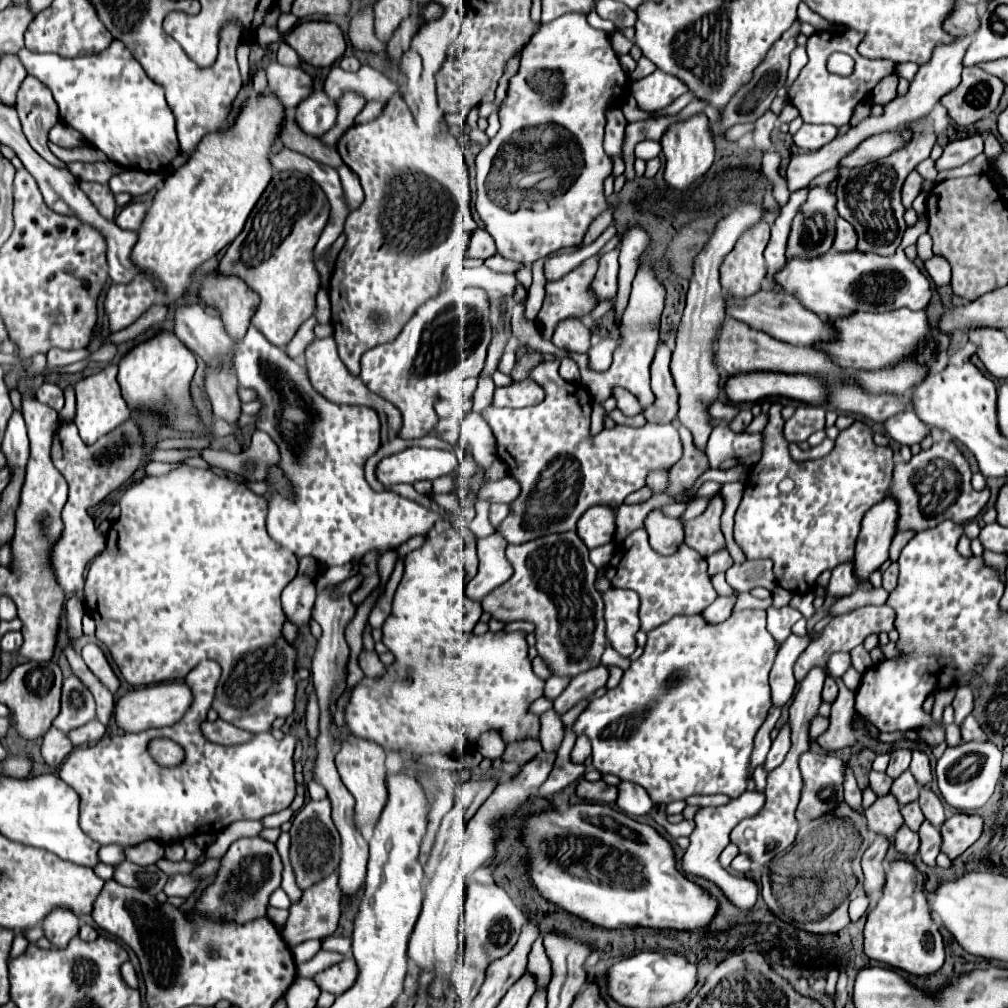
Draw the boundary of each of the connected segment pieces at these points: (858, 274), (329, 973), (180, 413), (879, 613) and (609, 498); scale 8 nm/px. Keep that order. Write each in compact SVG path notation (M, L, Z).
M926 216L920 222L910 226L904 232L902 246L892 256L878 256L874 252L830 252L816 256L814 260L786 260L784 268L774 274L776 284L790 296L798 298L798 302L812 310L818 316L850 316L852 312L888 312L896 308L924 310L930 302L930 282L916 268L912 260L904 254L904 244L916 242L922 232L926 232Z
M350 958L350 960L344 960L324 972L318 972L314 976L314 980L320 986L320 990L340 996L342 992L346 992L354 984L356 976L358 976L358 968L354 964L354 958Z
M160 330L150 340L134 346L120 360L118 384L128 406L134 408L154 408L168 416L168 426L178 430L202 430L196 412L192 410L190 380L196 370L196 356L168 330Z
M884 604L884 606L862 606L862 608L856 608L856 610L850 612L850 614L836 616L836 618L822 630L820 638L818 638L818 640L812 640L810 646L808 646L808 648L800 654L800 658L796 660L796 664L794 664L796 682L800 682L800 680L810 672L810 668L816 668L816 666L824 668L826 676L830 676L830 672L828 672L828 668L826 668L826 660L830 658L830 654L840 652L840 650L850 652L854 646L862 644L864 638L866 638L868 634L872 634L872 632L874 632L874 634L880 634L880 632L890 632L890 630L894 630L894 620L896 620L894 610L892 610L890 606L886 606L886 604Z
M554 360L554 362L542 362L538 368L532 370L529 378L536 380L538 384L544 386L546 390L546 398L544 402L532 406L532 408L522 408L522 410L510 410L510 408L484 408L482 410L482 418L488 422L488 426L492 428L494 436L496 436L496 442L502 442L502 446L508 446L508 458L514 458L514 472L510 470L510 474L514 474L514 478L518 478L518 484L522 488L522 492L518 494L518 500L514 500L514 504L510 504L510 514L506 516L506 520L496 528L496 532L500 532L508 542L512 540L536 540L540 536L546 536L546 534L554 534L554 532L568 532L568 530L576 530L576 522L578 518L594 504L606 504L606 506L612 506L612 508L618 508L624 498L628 494L632 494L634 490L640 490L644 484L646 484L646 476L648 472L652 470L670 470L680 458L682 458L682 442L680 442L680 436L678 436L678 428L674 424L644 424L640 428L634 428L634 426L616 426L612 430L602 430L600 434L592 436L590 434L590 412L592 412L592 398L590 394L586 392L586 388L582 388L580 384L574 384L574 382L566 382L560 374L558 374L558 366L560 362Z

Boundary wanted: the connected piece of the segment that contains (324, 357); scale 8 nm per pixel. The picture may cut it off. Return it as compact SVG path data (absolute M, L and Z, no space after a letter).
M324 338L324 340L314 340L308 348L306 348L306 368L308 368L308 376L312 386L328 400L332 400L334 404L346 404L346 406L368 406L370 410L374 410L378 416L386 416L388 422L388 438L396 438L402 426L402 414L398 412L398 408L394 408L394 404L386 402L384 398L380 398L378 394L370 392L360 378L352 376L346 366L342 364L338 350L336 350L336 342L334 338Z

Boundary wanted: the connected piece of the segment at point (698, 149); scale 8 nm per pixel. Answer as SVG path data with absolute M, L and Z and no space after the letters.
M704 112L694 114L688 120L670 124L666 128L660 144L662 144L664 156L666 156L664 178L672 188L678 188L678 190L688 188L694 180L704 176L708 172L708 168L712 166L712 160L714 160L714 136L712 136L710 122L708 122Z

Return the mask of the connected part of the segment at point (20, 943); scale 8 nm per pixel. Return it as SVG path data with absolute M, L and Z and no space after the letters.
M18 932L16 934L16 938L14 938L14 942L12 942L12 952L10 952L10 958L16 958L16 956L20 956L26 948L28 948L28 940L26 940L26 936L24 936L24 932Z

